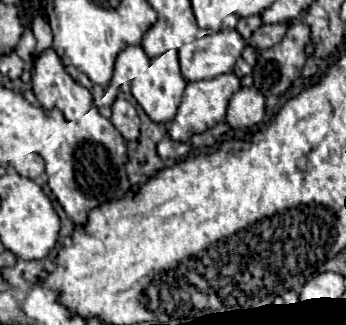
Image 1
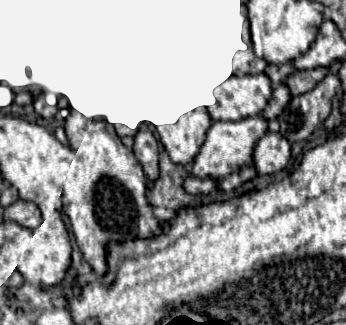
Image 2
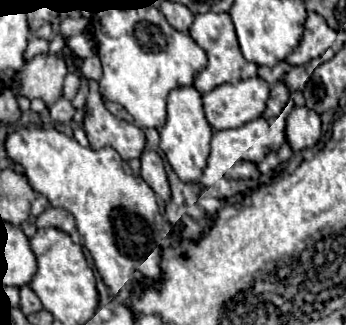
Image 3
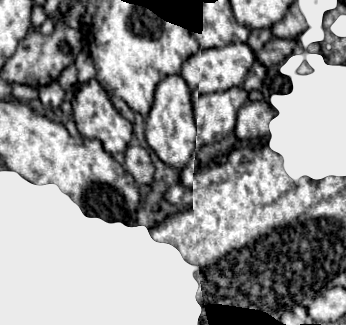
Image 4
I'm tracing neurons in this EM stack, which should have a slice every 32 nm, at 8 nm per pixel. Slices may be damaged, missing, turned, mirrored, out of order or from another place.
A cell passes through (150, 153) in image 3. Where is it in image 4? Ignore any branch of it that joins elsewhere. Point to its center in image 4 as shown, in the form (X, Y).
(138, 161)

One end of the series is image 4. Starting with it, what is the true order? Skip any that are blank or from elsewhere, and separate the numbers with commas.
4, 1, 2, 3

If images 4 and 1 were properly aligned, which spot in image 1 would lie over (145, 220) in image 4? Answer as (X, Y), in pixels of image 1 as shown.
(131, 173)

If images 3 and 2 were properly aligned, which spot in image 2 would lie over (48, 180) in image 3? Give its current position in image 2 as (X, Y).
(22, 173)

